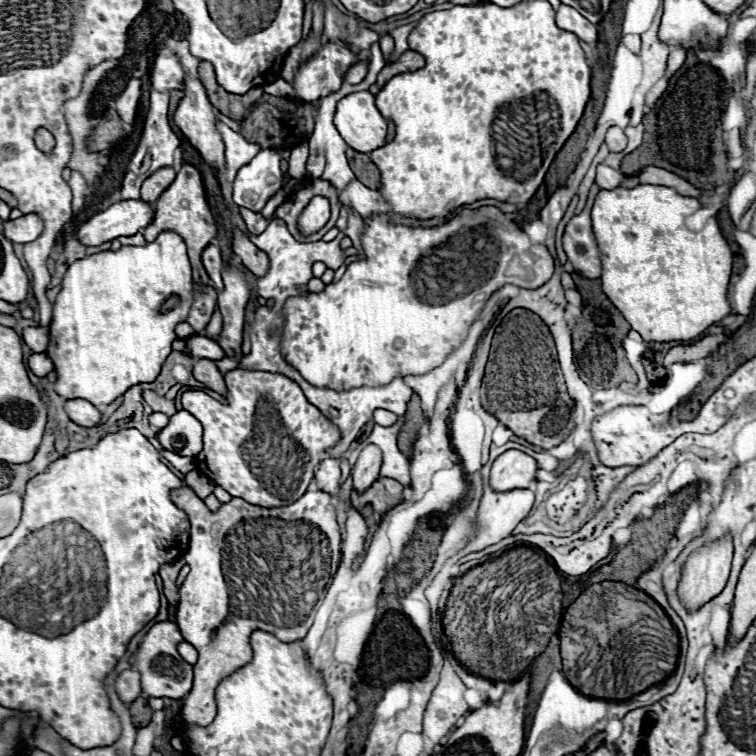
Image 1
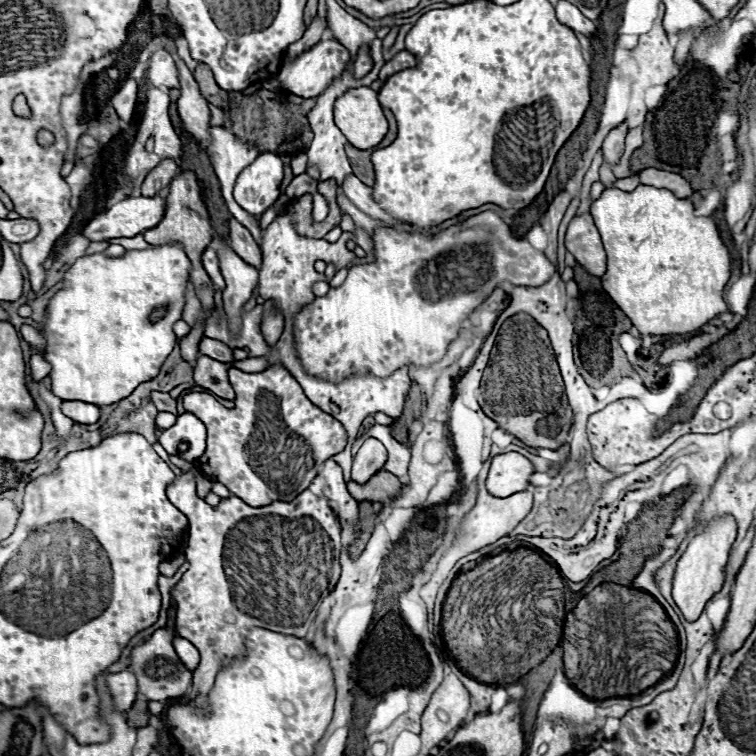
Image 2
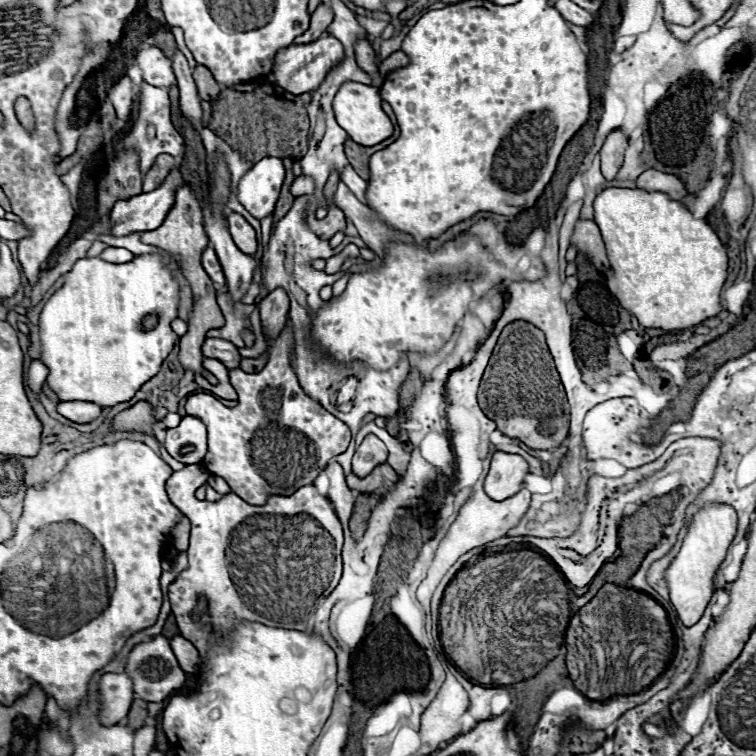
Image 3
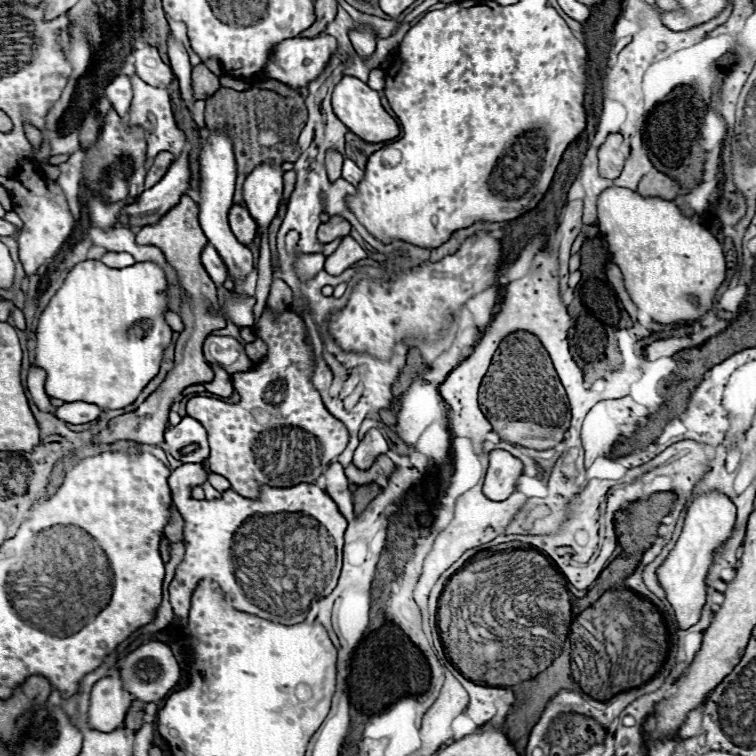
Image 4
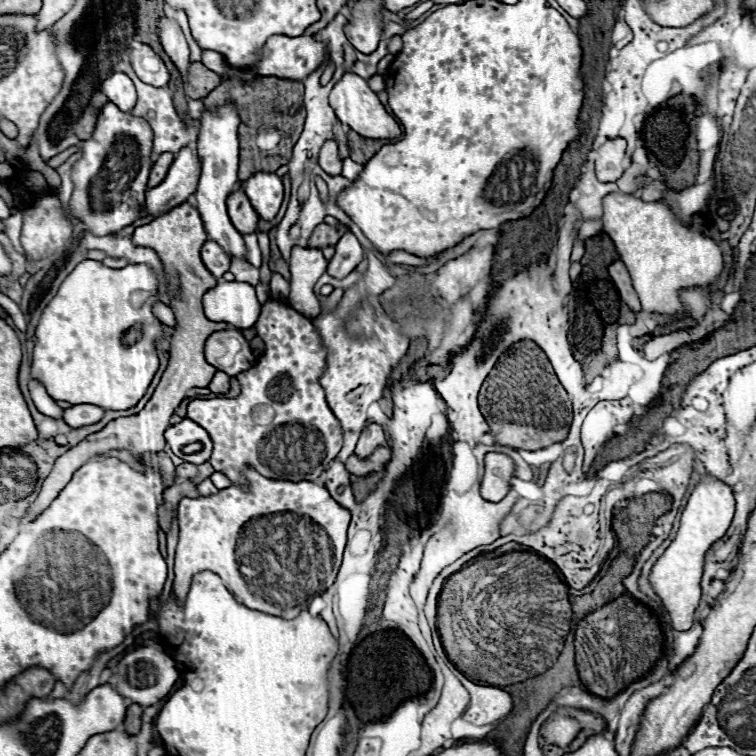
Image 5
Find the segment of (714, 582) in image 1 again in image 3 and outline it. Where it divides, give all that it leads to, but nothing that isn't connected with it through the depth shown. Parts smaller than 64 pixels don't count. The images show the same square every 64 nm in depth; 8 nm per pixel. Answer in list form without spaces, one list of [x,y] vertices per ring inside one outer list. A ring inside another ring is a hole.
[[[708,504],[700,506],[690,524],[688,532],[682,540],[680,552],[676,558],[670,562],[664,578],[668,582],[668,592],[670,592],[670,602],[678,612],[678,618],[684,626],[694,626],[700,616],[704,614],[704,608],[712,596],[712,582],[716,576],[718,566],[722,564],[726,556],[726,548],[736,536],[736,510],[728,504]]]

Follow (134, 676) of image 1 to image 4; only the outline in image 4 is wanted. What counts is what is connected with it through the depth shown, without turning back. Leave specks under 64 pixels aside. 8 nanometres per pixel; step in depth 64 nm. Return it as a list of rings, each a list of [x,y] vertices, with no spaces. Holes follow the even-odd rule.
[[[102,678],[94,684],[90,694],[90,708],[86,714],[86,724],[92,730],[112,732],[126,716],[132,696],[124,692],[124,682],[120,678]]]

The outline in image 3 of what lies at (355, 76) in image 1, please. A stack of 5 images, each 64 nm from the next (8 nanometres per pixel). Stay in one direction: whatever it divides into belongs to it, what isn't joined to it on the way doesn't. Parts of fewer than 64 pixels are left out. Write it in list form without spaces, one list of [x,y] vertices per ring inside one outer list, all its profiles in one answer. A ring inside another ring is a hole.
[[[360,38],[356,40],[356,60],[360,64],[360,68],[364,68],[370,76],[372,76],[372,86],[381,87],[384,79],[380,76],[378,66],[374,62],[374,48],[372,48],[372,42],[368,38]]]

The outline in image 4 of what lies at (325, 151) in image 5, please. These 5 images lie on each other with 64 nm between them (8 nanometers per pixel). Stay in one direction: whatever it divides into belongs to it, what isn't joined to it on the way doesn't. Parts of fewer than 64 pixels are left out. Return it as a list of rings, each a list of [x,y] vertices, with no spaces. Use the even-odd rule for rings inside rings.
[[[328,150],[326,152],[326,158],[324,158],[324,166],[326,166],[326,172],[328,172],[328,178],[334,182],[340,178],[340,170],[342,170],[342,156],[336,152],[336,150]]]

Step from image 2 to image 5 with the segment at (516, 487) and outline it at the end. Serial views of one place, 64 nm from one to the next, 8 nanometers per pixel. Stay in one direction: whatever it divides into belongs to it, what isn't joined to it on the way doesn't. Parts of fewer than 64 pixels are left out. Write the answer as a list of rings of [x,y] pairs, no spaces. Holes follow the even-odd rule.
[[[488,452],[484,456],[484,478],[480,484],[480,496],[488,502],[500,502],[510,492],[510,478],[514,476],[514,464],[508,456]]]

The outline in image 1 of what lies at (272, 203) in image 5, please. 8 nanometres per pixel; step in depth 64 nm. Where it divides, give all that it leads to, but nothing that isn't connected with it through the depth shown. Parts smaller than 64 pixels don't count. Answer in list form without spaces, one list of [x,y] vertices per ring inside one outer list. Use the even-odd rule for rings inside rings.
[[[264,148],[252,158],[252,162],[238,170],[234,180],[234,202],[240,208],[260,212],[266,202],[280,190],[280,186],[280,154],[278,150]]]

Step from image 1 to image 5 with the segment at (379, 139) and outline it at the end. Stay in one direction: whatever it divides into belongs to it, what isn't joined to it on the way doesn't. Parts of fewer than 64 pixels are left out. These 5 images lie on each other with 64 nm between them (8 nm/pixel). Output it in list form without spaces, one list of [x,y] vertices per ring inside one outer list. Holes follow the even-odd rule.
[[[346,72],[334,84],[334,88],[330,92],[330,106],[334,108],[338,120],[348,124],[354,132],[360,132],[360,136],[368,136],[368,138],[396,138],[396,136],[400,136],[400,126],[396,124],[396,120],[384,110],[376,92],[370,90],[368,80],[360,78],[358,74]]]

